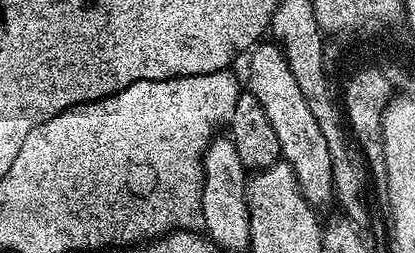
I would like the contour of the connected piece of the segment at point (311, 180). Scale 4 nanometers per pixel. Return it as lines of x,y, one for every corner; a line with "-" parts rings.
259,44
249,54
251,57
248,92
256,95
264,111
268,111
268,119
276,130
276,139
280,139
281,160
287,161
292,171
296,171
296,179
300,183
304,199
308,199
315,207
321,207
335,200
332,155
328,153
328,142
320,132
320,126
316,124
316,119
308,108
308,102
304,99
295,76
288,68
288,59
282,53
281,45
266,44

